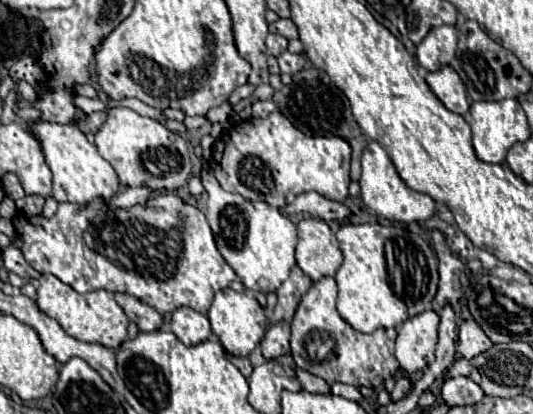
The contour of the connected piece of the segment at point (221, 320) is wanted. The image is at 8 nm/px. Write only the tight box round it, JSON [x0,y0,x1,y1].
[207,287,269,357]

